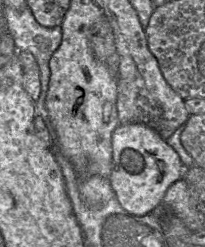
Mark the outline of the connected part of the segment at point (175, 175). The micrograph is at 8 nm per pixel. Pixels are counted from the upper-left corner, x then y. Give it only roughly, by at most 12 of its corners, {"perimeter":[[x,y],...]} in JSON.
{"perimeter":[[146,125],[112,134],[110,185],[147,215],[184,178],[173,148]]}

